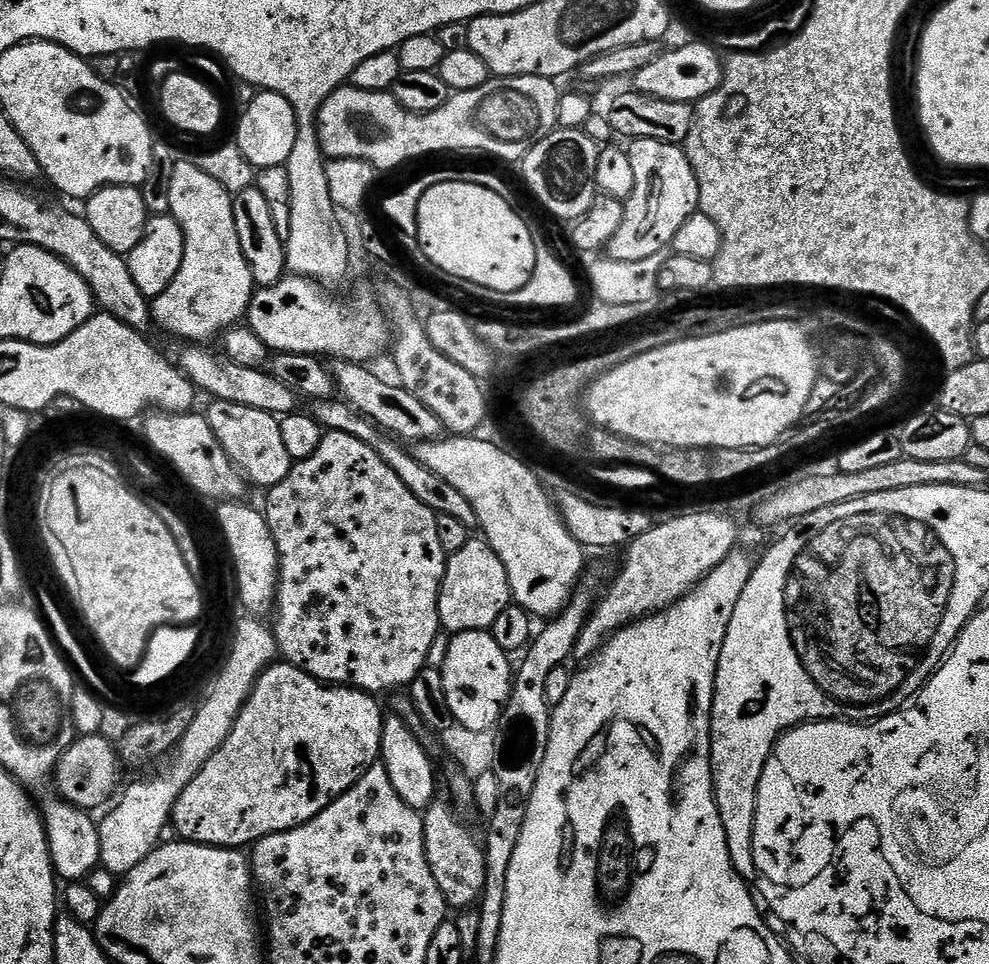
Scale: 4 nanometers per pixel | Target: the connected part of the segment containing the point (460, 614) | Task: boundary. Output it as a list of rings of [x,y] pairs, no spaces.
[[[470,538],[462,550],[451,553],[448,558],[448,565],[442,578],[440,597],[438,598],[438,614],[440,615],[440,627],[445,633],[455,634],[458,632],[483,632],[491,629],[494,618],[506,610],[506,606],[513,603],[510,582],[506,574],[506,566],[494,554],[494,550],[483,538]]]

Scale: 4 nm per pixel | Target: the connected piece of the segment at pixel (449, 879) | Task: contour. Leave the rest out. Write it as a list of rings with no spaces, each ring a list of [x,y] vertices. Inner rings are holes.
[[[437,799],[422,813],[426,862],[430,862],[430,874],[434,874],[434,882],[438,882],[438,890],[442,890],[442,898],[449,909],[468,910],[479,905],[480,895],[486,886],[484,849],[478,836],[460,821],[461,813],[443,799]]]

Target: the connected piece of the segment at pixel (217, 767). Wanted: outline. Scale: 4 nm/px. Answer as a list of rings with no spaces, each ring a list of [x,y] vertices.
[[[277,662],[270,665],[258,678],[242,714],[238,714],[238,718],[234,722],[234,730],[230,730],[230,734],[226,738],[226,742],[222,742],[222,746],[210,757],[206,766],[202,766],[202,770],[198,770],[198,774],[192,779],[190,786],[186,786],[186,790],[182,790],[182,794],[172,811],[170,821],[171,827],[173,829],[176,827],[177,834],[175,835],[181,841],[204,844],[206,847],[240,850],[245,846],[255,844],[263,836],[285,832],[310,822],[310,818],[314,818],[319,812],[326,810],[326,806],[333,804],[342,793],[350,790],[350,786],[354,786],[354,782],[358,782],[360,775],[371,764],[380,760],[380,743],[382,742],[386,712],[380,709],[380,704],[376,700],[379,699],[373,693],[362,692],[358,688],[329,686],[316,680],[313,676],[306,675],[305,672],[287,662]]]

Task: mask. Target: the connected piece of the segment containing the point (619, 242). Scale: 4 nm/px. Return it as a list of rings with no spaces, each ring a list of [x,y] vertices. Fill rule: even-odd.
[[[632,140],[629,145],[626,151],[630,158],[630,166],[634,170],[634,190],[630,198],[624,201],[622,226],[618,226],[618,234],[614,234],[606,252],[611,259],[618,262],[642,262],[642,258],[650,258],[650,254],[663,252],[671,245],[674,234],[678,234],[682,227],[682,222],[686,222],[686,218],[690,218],[698,211],[700,195],[698,178],[681,145],[663,144],[657,140]]]

